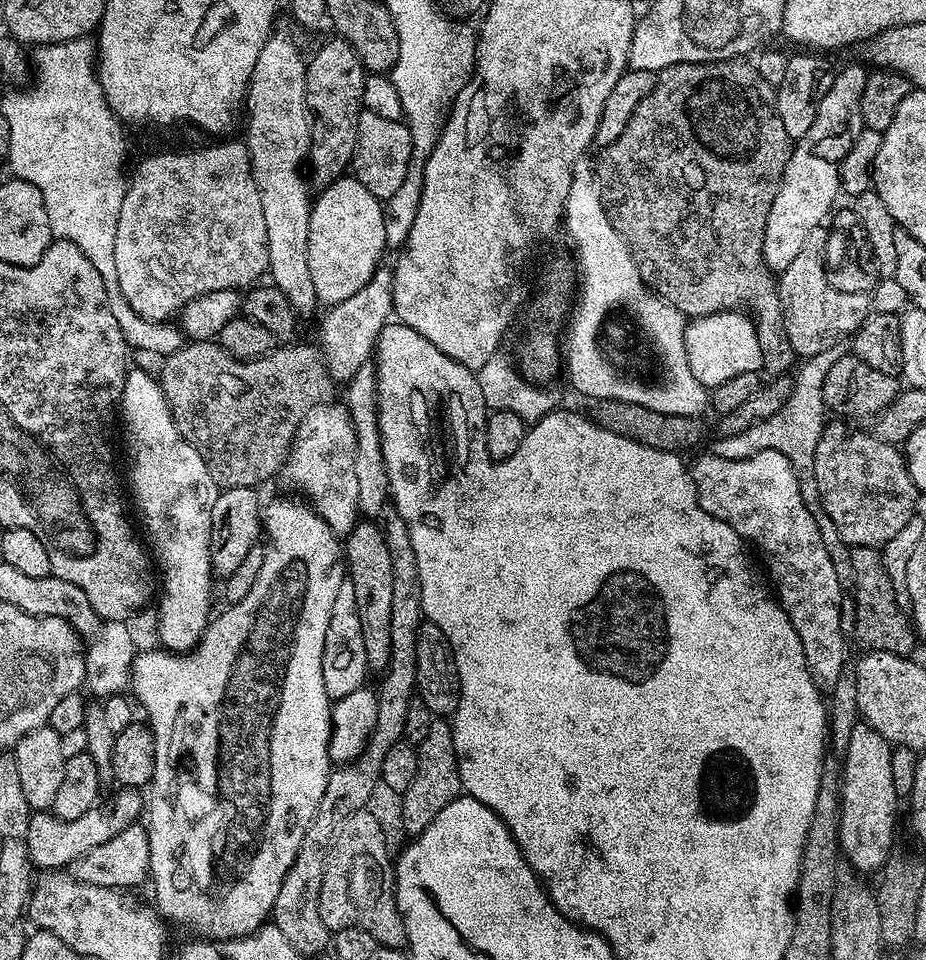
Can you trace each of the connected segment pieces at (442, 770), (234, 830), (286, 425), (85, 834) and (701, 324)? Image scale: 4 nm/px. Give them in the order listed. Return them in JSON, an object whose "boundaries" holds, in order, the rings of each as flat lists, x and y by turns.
{"boundaries":[[[444,718,433,719,430,730,426,738,416,748,418,754,418,770,414,774,414,782,402,794,404,800,400,804,400,820,404,823,404,828,411,834,419,834,462,795,462,785,460,782,460,771,458,770,458,758,454,750,454,734,451,723]],[[276,500,269,508,267,505,263,509,262,528,267,540,262,571,258,573,250,594,246,594,242,602,225,607,225,612,209,623,208,629,191,652,177,654,167,650,141,651,138,656,139,663,144,663,144,677,140,680,144,688,137,690,134,700,139,707,140,704,144,707,144,712,148,715,146,720,156,743,154,774,152,783,146,788,150,885,156,891,154,904,165,921,173,925,181,924,193,932,193,937,207,941,226,941,249,936,266,924,272,915,274,898,278,898,278,890,282,890,282,878,286,878,286,872,290,870,290,866,294,866,294,854,298,854,298,846,302,846,306,826,310,826,314,810,318,810,318,802,322,802,322,794,328,781,328,743,332,733,333,701,326,694,326,682,322,682,322,646,326,646,330,610,334,610,338,586,342,586,346,578,346,565,341,541,332,533,328,523,315,508,296,500]],[[194,340,185,343,174,355,167,357,163,361,164,364,158,371,158,379,160,389,168,403,170,414,174,418,174,422,178,426,178,430,182,434,182,438,186,442,190,442,190,446,194,446,198,450,198,454,202,454,202,458,208,467,210,478,214,478,214,482,221,488,256,488,264,484,272,475,279,473,283,469,285,460,288,459,288,452,292,449,292,442,296,434,296,429,300,423,306,418,306,414,311,408,317,408,318,405,331,401,332,387,334,381,331,374,328,373,328,367,324,361,324,354,320,351,315,343,300,344,301,342,288,342,283,346,277,346,272,351,267,352,265,356,259,356,256,360,239,360,237,356,231,356,225,348,216,340]],[[120,790,112,800,112,809,107,812,103,806,86,810,82,818,59,820,48,810,36,810,28,817,28,859,40,870,64,870,96,846,117,836,131,824,137,823,142,816,142,796,136,790]],[[725,310,709,316,698,316,685,323,684,341,690,370,694,370,694,378,698,378,698,382,702,382,709,390,726,382,726,378,760,372,764,367,762,346,758,346,758,334,753,317,743,316,740,312,743,311]]]}

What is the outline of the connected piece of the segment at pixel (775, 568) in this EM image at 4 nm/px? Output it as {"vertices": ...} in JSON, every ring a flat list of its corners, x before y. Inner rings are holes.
{"vertices":[[762,450,752,456,739,458,709,454,698,457,694,462,691,461,690,471,702,510,726,522,726,526,736,531,757,553,760,551,764,555,762,564,774,585,774,595,786,610,788,621,794,626,802,642,804,657,808,669,812,671,814,682,821,690,831,690,846,665,844,659,846,637,840,629,842,593,838,574,834,571,834,562,830,554,826,554,826,542,822,542,822,534,814,522,814,514,810,514,806,506,800,489,800,479,796,476,796,468,790,462,790,458,786,458,786,454,778,454,778,450]]}

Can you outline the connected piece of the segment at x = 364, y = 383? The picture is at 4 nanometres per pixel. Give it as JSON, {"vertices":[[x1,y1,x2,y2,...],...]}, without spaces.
{"vertices":[[371,363,362,366,362,370,358,370,358,374,354,374,354,378,347,381,345,388,348,389,344,392,342,403,352,419,354,438,356,439,354,471,358,477,358,506,365,517,380,518,385,515,384,507,389,507,390,493,388,491,386,462,382,458,382,438,378,426,380,414,378,412,375,367]]}

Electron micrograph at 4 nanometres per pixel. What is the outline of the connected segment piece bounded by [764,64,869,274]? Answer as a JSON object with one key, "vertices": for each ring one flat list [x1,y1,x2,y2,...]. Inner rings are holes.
{"vertices":[[852,64,841,72,839,69,832,77,830,90,826,90,826,98,822,98,818,106,818,114,814,114,810,130,806,130,802,139,795,141,780,189,770,206,770,218,766,218,764,264,773,273,784,272,786,266,794,262,806,238,810,238,810,230,825,223,828,211,829,216,833,211,832,199,841,195,840,164,846,154,850,154,850,146,854,146,858,134,865,128,862,90,866,90,868,74,869,69,860,64]]}

